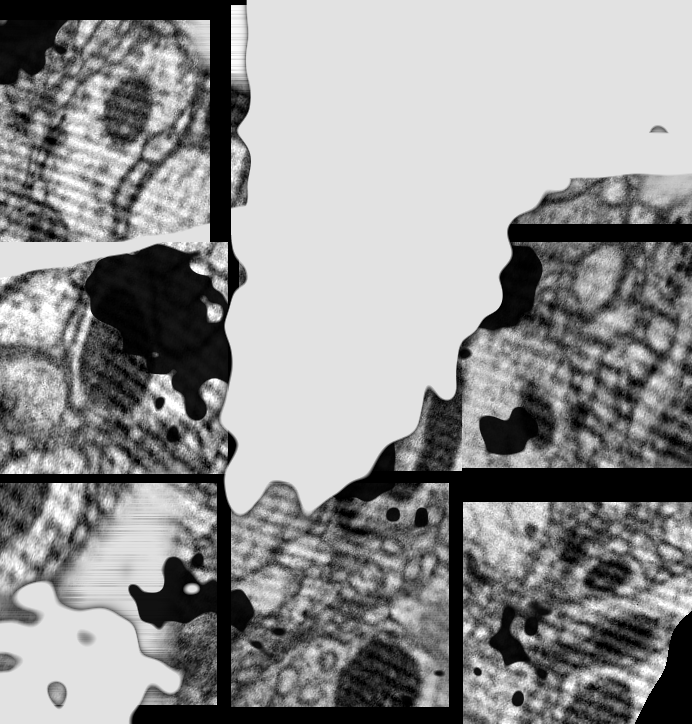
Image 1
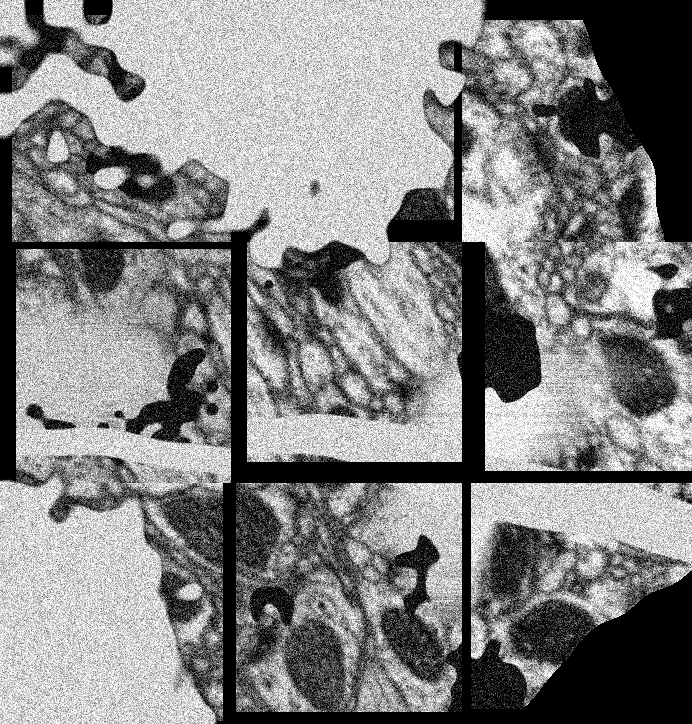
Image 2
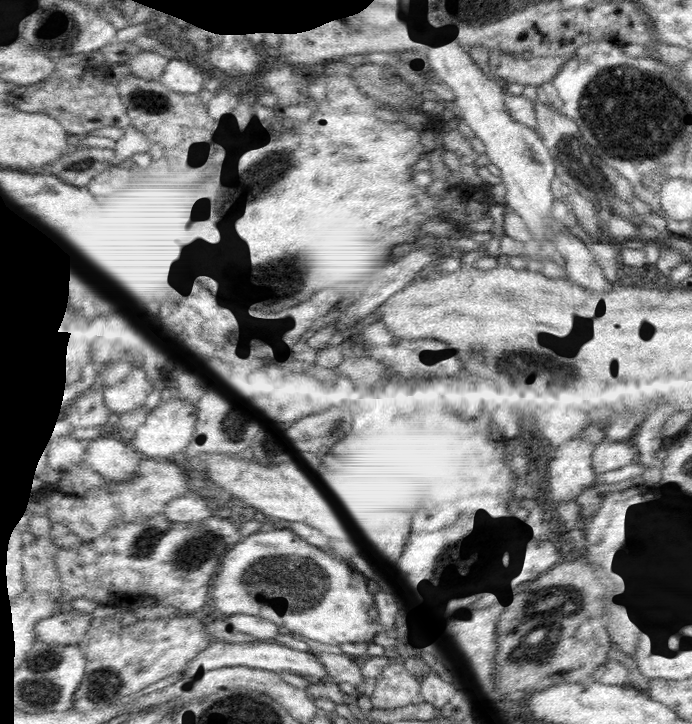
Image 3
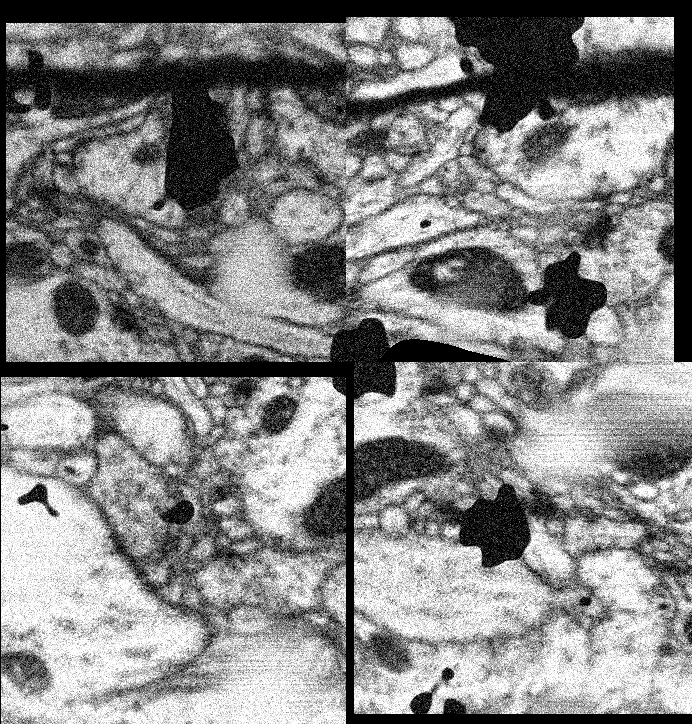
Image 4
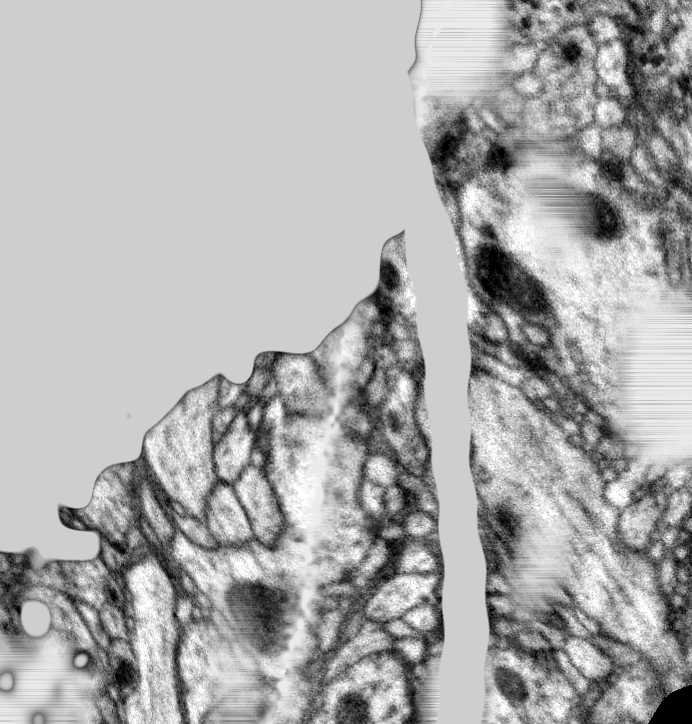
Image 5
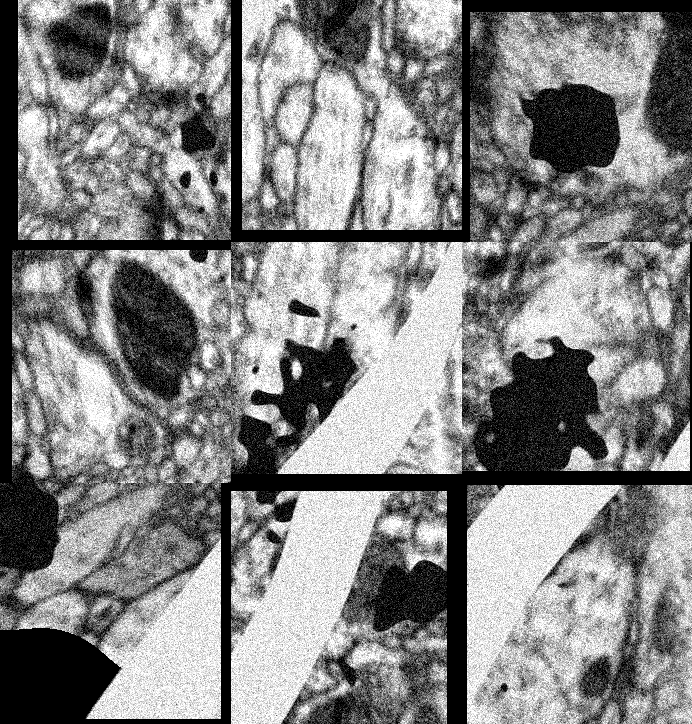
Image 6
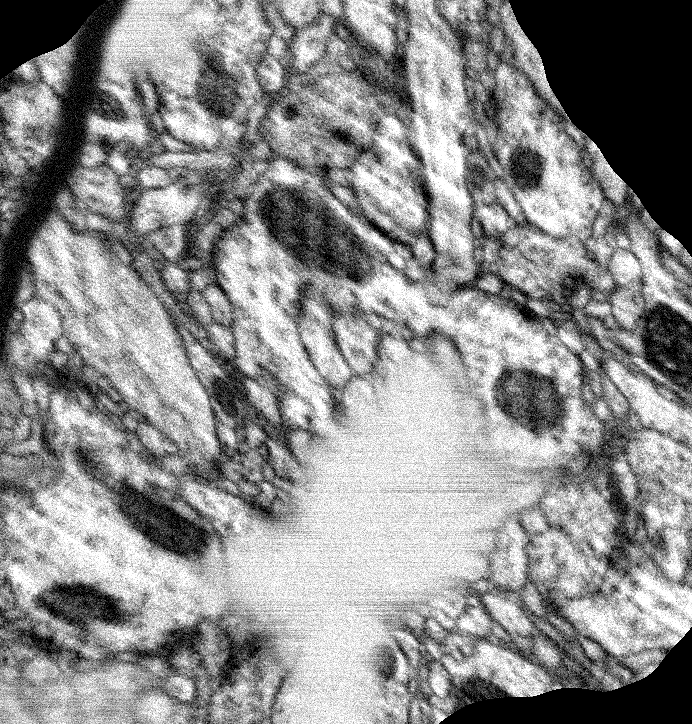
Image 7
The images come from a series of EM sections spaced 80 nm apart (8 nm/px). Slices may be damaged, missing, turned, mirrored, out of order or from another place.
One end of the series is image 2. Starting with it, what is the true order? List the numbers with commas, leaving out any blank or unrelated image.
2, 6, 4, 1, 7, 5, 3

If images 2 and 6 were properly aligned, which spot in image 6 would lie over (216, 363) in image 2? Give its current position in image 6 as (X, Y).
(271, 146)

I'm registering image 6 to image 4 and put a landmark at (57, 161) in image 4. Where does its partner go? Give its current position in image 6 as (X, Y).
(409, 70)

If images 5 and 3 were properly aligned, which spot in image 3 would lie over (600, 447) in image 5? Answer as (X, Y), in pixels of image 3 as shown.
(500, 249)

